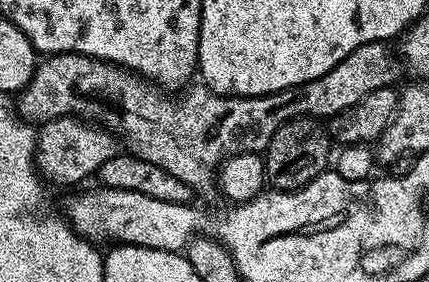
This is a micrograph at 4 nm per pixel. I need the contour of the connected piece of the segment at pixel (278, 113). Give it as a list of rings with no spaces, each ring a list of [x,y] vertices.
[[[385,41],[360,44],[356,52],[348,52],[348,56],[344,56],[336,68],[324,72],[324,76],[316,76],[316,80],[251,98],[217,94],[205,84],[191,85],[178,93],[167,92],[161,86],[155,86],[153,82],[141,78],[139,74],[134,74],[123,66],[113,66],[99,58],[83,54],[51,54],[35,65],[32,80],[17,95],[16,109],[31,124],[73,116],[100,125],[121,140],[129,153],[135,154],[140,160],[148,160],[148,164],[164,168],[164,172],[172,172],[172,176],[188,184],[188,188],[197,197],[199,194],[202,198],[218,198],[220,191],[216,175],[224,160],[241,154],[262,154],[269,147],[269,141],[276,130],[294,118],[329,120],[344,112],[344,108],[352,108],[352,104],[362,102],[368,92],[394,86],[397,78],[404,74],[404,67],[399,55],[395,51],[393,54],[386,46],[389,45]]]

